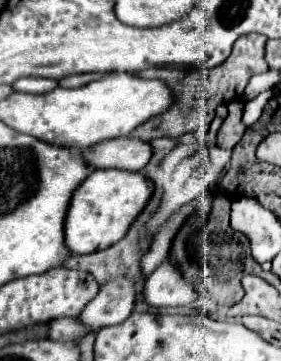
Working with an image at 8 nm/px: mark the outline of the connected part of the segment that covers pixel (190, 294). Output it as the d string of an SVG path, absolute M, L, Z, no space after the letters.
M164 261L146 279L144 299L152 307L180 307L192 303L196 299L196 291L182 279L170 261Z

